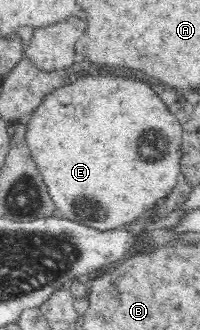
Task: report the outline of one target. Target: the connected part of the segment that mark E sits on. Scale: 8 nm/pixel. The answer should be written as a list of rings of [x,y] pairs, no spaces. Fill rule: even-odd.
[[[88,75],[68,87],[56,88],[38,105],[38,109],[26,118],[26,143],[62,218],[78,223],[84,221],[84,217],[74,215],[74,205],[80,197],[92,197],[98,203],[106,205],[120,195],[128,197],[138,191],[142,193],[142,211],[155,207],[160,200],[160,191],[154,191],[152,181],[156,181],[154,177],[156,173],[160,173],[162,163],[142,161],[136,141],[140,141],[140,133],[150,129],[152,123],[160,121],[158,115],[168,115],[168,106],[158,99],[158,95],[146,83],[108,75]]]

